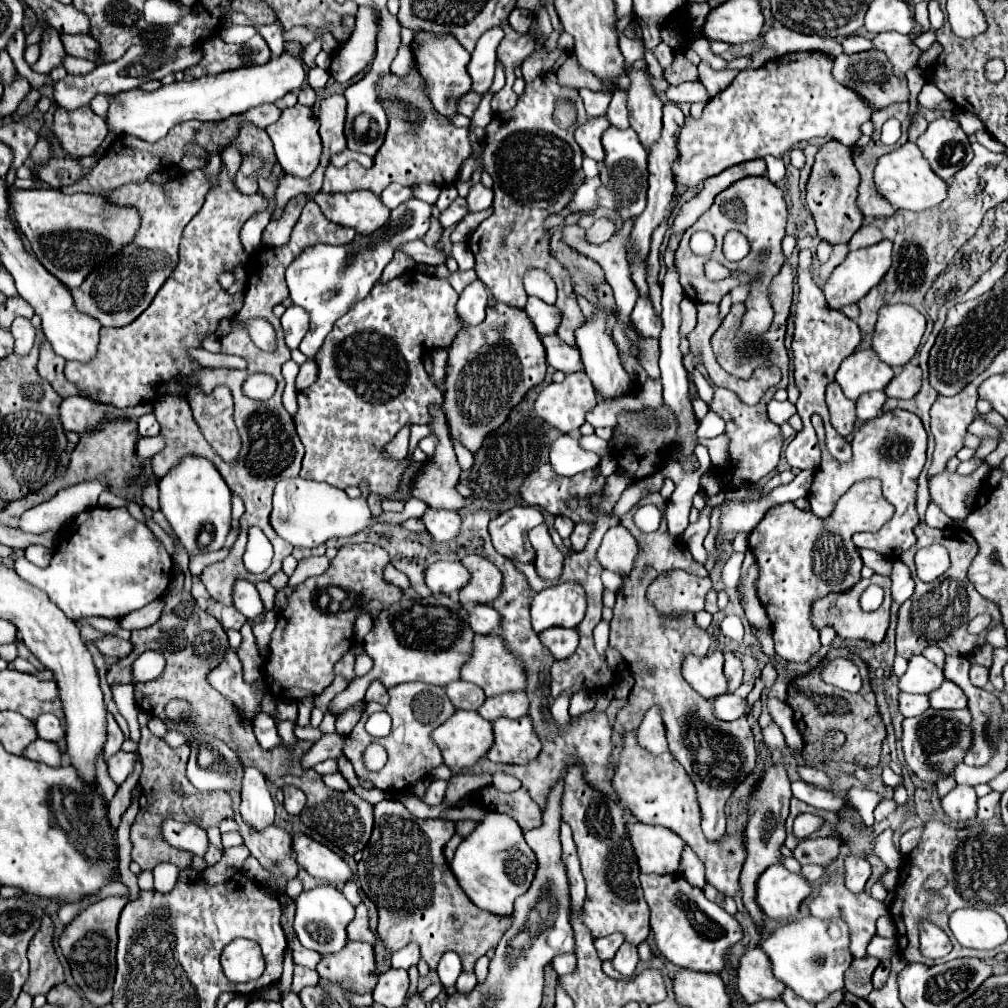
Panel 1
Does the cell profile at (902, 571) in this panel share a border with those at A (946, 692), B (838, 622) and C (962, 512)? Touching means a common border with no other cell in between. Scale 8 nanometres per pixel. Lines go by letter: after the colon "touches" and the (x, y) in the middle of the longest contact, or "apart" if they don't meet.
A: apart
B: touches (891, 589)
C: apart

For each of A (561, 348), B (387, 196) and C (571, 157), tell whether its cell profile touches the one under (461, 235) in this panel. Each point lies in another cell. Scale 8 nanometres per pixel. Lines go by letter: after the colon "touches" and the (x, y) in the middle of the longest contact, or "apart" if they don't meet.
A: apart
B: apart
C: touches (480, 223)

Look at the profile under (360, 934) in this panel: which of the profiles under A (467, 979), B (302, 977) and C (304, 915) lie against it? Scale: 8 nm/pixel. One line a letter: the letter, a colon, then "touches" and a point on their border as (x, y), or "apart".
A: apart
B: apart
C: touches (348, 924)

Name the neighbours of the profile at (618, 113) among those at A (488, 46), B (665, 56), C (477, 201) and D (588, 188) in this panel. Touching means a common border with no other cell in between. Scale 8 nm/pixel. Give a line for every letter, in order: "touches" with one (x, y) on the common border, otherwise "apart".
A: apart
B: apart
C: apart
D: apart

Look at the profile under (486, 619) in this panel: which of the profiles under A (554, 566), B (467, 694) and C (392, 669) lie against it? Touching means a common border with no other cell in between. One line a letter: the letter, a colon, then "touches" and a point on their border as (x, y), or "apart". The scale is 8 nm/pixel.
A: apart
B: apart
C: touches (469, 623)

